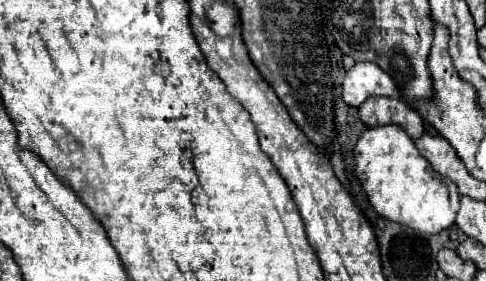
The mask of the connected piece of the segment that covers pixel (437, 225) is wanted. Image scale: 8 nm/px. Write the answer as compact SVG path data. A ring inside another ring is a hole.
M401 126L367 128L357 140L353 154L357 178L369 204L379 216L425 234L439 234L455 222L455 214L459 210L457 186L425 162L415 148L415 142Z

